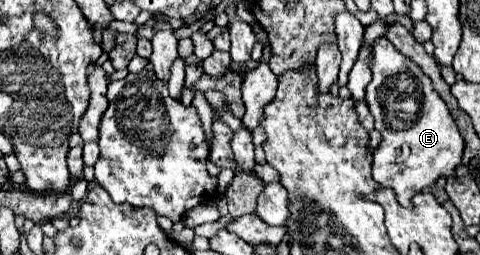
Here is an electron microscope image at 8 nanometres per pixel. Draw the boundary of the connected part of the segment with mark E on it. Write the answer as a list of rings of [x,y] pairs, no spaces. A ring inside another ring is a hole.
[[[386,37],[374,43],[372,73],[374,77],[366,87],[366,105],[370,107],[376,129],[382,135],[380,145],[374,151],[372,177],[382,187],[394,189],[400,203],[404,207],[410,207],[416,193],[432,187],[440,177],[452,177],[456,173],[456,167],[462,163],[464,155],[464,137],[460,135],[446,103],[434,91],[432,81],[414,61],[406,59],[400,51],[396,51],[396,47],[386,41]],[[406,97],[414,97],[418,101],[418,113],[414,113],[418,117],[414,117],[408,127],[398,131],[390,125],[390,121],[394,117],[402,117],[406,121],[406,115],[400,115],[402,109],[398,109],[398,103]]]

